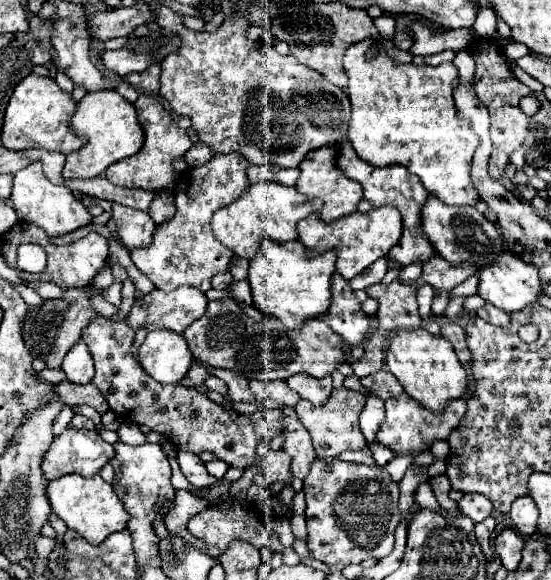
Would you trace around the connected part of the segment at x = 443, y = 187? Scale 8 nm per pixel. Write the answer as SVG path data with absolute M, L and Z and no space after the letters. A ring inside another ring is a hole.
M364 40L350 46L344 54L344 68L348 74L346 94L352 102L352 120L348 128L348 138L356 154L378 168L400 164L420 178L424 188L432 192L444 204L454 206L476 206L480 200L472 176L472 156L480 144L480 138L472 132L468 120L460 120L454 106L454 88L456 88L456 66L452 62L442 62L440 66L428 64L400 64L392 60L384 46L376 40Z

